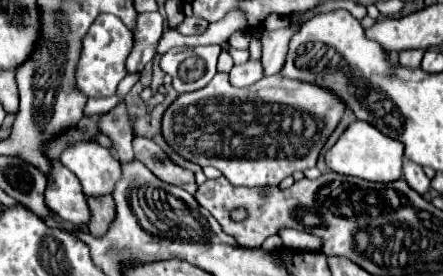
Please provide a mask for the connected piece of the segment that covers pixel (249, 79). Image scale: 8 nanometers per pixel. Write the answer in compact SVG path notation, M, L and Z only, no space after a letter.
M260 59L242 63L242 65L234 65L232 71L230 71L230 81L232 81L232 85L238 85L238 87L254 85L262 77L264 77L264 71L262 71L262 61Z

